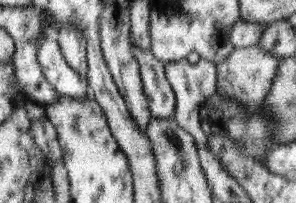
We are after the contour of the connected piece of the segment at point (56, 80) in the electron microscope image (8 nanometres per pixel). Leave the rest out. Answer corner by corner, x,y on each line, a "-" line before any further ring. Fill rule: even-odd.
42,31
38,35
38,60
47,81
61,96
90,97
91,87
77,70
69,67
61,53
58,41
49,39

